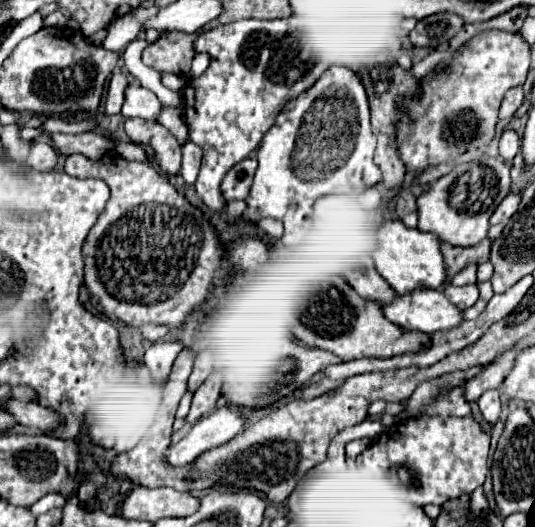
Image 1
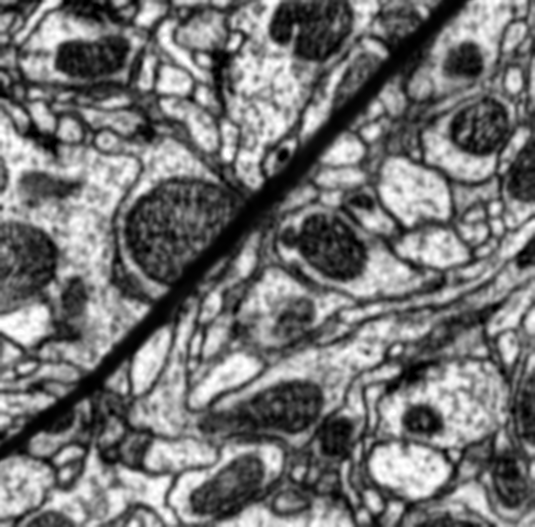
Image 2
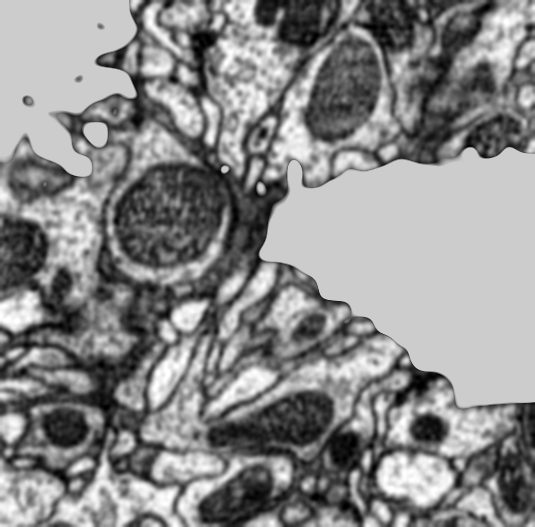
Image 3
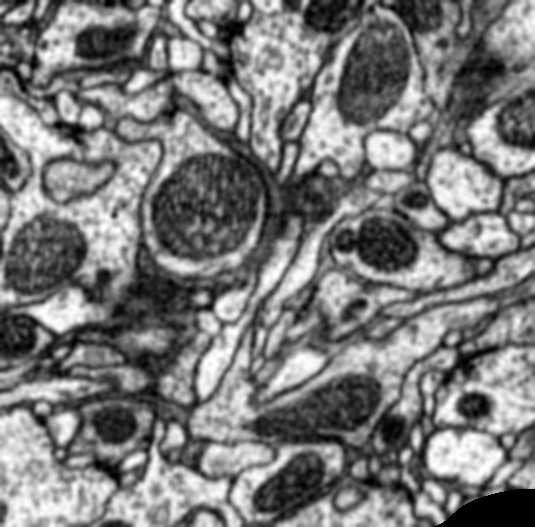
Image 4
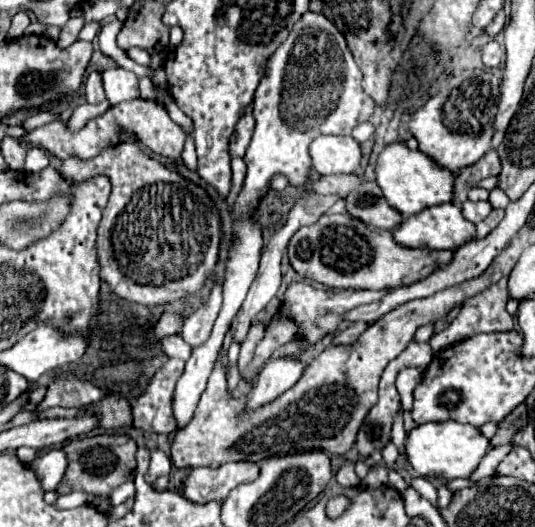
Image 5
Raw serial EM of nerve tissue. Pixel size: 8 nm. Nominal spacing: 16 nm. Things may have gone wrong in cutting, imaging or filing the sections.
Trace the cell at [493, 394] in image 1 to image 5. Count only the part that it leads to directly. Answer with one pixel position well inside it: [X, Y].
[530, 315]

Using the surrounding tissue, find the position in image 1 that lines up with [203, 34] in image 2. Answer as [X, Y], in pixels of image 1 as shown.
[169, 55]

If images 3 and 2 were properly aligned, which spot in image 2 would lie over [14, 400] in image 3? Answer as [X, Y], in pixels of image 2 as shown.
[27, 415]

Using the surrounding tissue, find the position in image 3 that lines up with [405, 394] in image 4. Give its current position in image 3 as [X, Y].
[357, 413]

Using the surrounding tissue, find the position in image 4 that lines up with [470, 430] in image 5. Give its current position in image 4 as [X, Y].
[487, 439]

